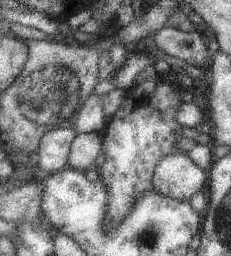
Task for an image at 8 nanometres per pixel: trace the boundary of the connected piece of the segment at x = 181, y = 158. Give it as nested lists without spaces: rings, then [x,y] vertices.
[[[182,152],[164,158],[158,164],[154,177],[159,192],[190,201],[200,191],[207,192],[211,172],[209,169],[202,169],[187,153]]]

